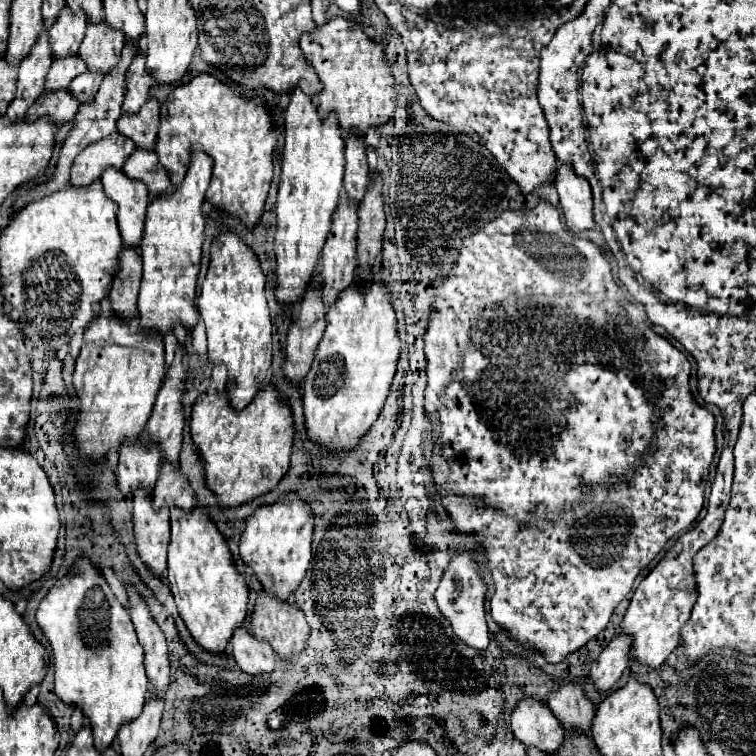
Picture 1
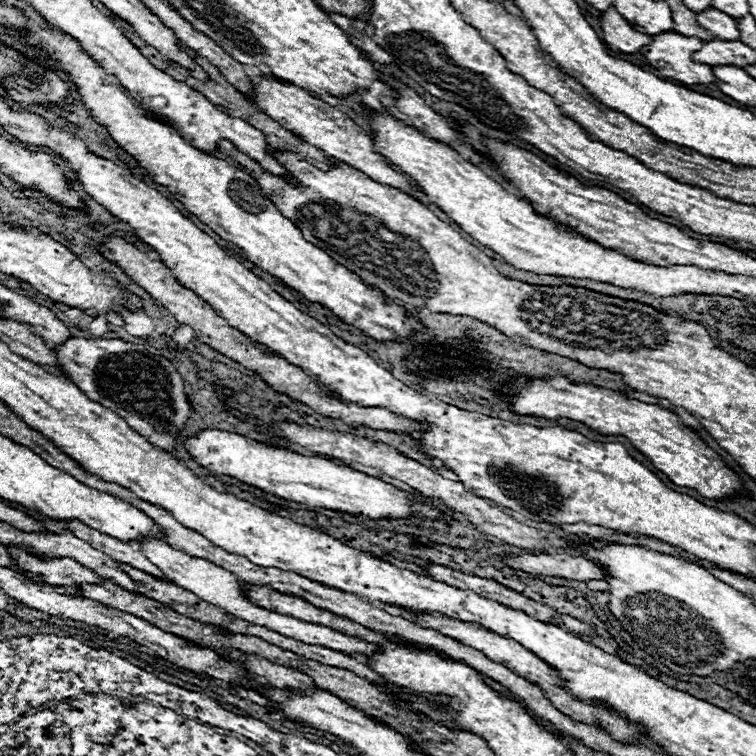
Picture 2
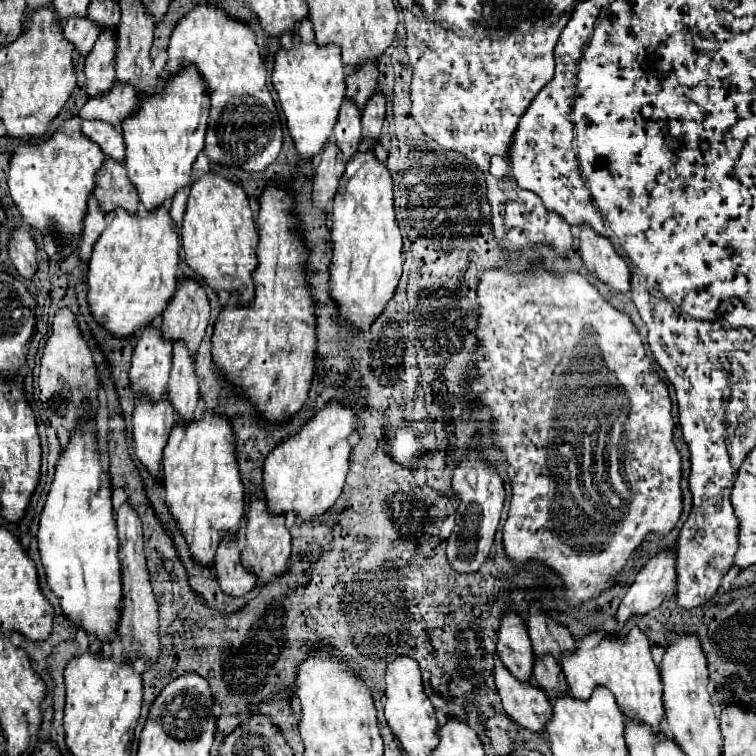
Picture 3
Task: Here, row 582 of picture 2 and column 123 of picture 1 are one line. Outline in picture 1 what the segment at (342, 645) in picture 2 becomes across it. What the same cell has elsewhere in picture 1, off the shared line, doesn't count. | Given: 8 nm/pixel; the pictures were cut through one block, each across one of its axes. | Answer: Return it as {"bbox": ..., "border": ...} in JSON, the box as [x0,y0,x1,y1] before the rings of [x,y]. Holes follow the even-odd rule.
{"bbox":[102,168,148,248],"border":[[[106,168],[102,174],[102,188],[106,196],[118,204],[118,228],[124,244],[138,248],[148,206],[146,186],[130,180],[124,172]]]}

